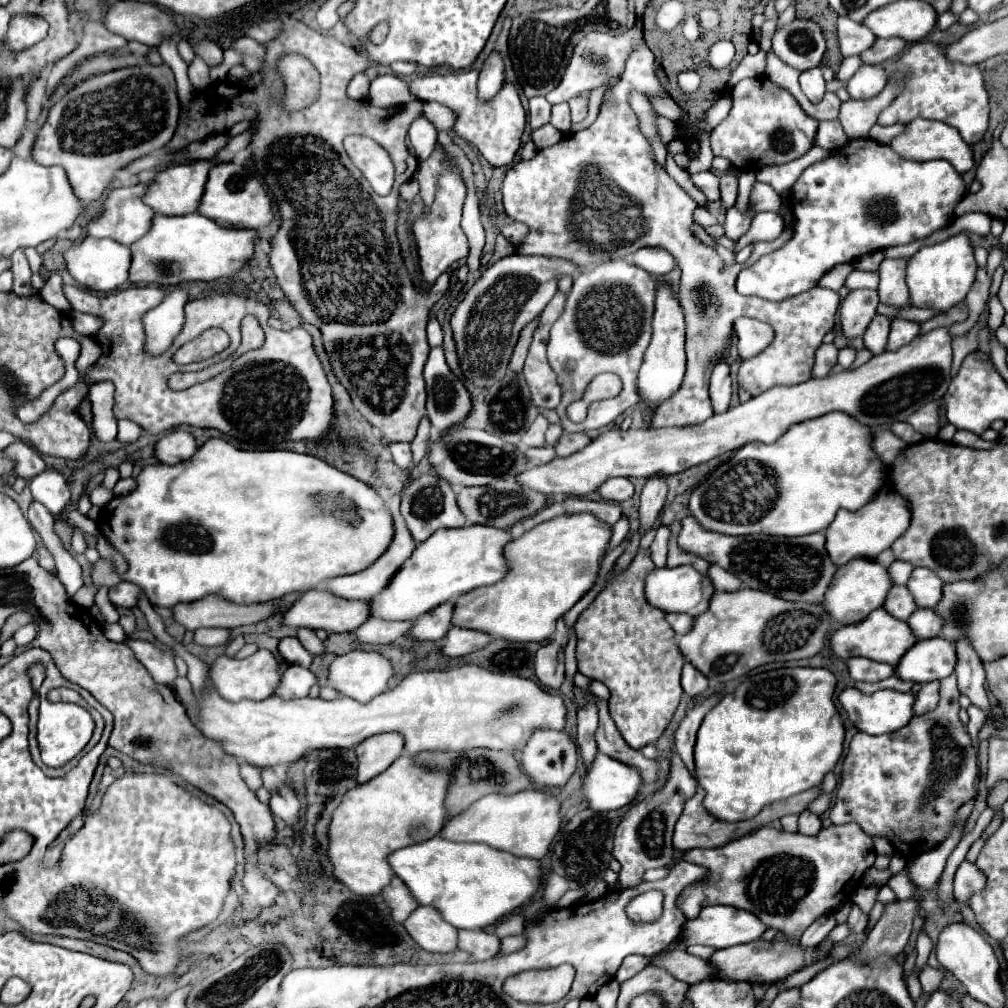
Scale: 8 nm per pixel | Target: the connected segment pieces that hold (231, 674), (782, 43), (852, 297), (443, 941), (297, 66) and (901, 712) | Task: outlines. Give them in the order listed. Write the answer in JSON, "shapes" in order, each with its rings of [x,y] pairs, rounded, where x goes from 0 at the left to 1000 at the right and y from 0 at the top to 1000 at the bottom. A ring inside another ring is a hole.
{"shapes":[[[[255,645],[251,651],[243,655],[235,653],[225,653],[219,651],[209,659],[209,675],[213,679],[213,685],[217,690],[221,690],[227,696],[237,696],[237,694],[261,694],[267,692],[273,681],[277,679],[277,667],[275,667],[275,655],[267,645]]],[[[787,20],[781,28],[769,30],[767,52],[791,71],[799,71],[813,65],[818,52],[818,38],[809,22]]],[[[844,288],[834,302],[834,323],[840,335],[854,333],[870,312],[870,288]]],[[[416,899],[408,909],[400,915],[406,929],[414,935],[422,944],[449,944],[453,938],[453,921],[443,917],[432,901]]],[[[285,54],[275,62],[275,71],[283,87],[283,95],[279,97],[279,105],[283,111],[301,109],[314,99],[317,75],[305,58],[297,54]]],[[[838,683],[832,688],[832,696],[834,696],[836,704],[840,706],[840,712],[844,714],[844,718],[852,726],[872,730],[872,728],[888,726],[888,724],[896,722],[904,714],[904,702],[906,702],[908,690],[904,687],[896,688],[896,687],[890,687],[890,685],[870,685],[868,688],[862,690],[862,688],[852,687],[850,683]]]]}

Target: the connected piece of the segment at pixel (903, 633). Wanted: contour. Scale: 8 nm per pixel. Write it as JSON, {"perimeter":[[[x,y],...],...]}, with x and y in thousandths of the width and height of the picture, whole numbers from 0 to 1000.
{"perimeter":[[[870,603],[858,615],[836,621],[830,627],[826,627],[822,633],[822,641],[828,651],[842,651],[842,653],[846,653],[846,651],[856,651],[856,653],[876,651],[874,653],[876,657],[890,659],[894,655],[894,651],[900,647],[900,643],[906,641],[908,635],[910,633],[904,631],[904,625],[900,623],[900,619],[896,615],[880,611],[880,607],[876,607],[876,603]]]}

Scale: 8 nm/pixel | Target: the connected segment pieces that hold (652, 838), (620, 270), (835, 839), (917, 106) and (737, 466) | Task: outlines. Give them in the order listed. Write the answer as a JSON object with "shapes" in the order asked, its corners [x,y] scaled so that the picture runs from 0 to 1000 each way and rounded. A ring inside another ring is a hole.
{"shapes":[[[[668,742],[664,772],[658,778],[658,782],[654,782],[652,786],[648,786],[640,794],[628,798],[626,804],[618,810],[616,817],[610,823],[608,845],[606,847],[616,857],[614,875],[618,879],[628,881],[628,879],[632,879],[636,875],[636,869],[638,869],[640,863],[658,861],[660,857],[666,855],[666,851],[668,851],[668,839],[666,839],[668,819],[670,819],[672,812],[676,810],[680,796],[689,788],[689,780],[691,780],[691,776],[689,776],[688,768],[682,764],[682,760],[674,752],[672,744]]],[[[606,258],[600,262],[594,262],[592,266],[584,270],[576,270],[566,286],[566,294],[563,294],[563,302],[555,317],[547,325],[547,335],[545,335],[545,345],[543,345],[543,355],[547,365],[553,371],[555,383],[559,385],[559,395],[557,401],[551,405],[551,409],[557,415],[557,423],[561,429],[582,429],[582,427],[592,427],[602,421],[606,421],[614,411],[618,411],[622,405],[630,403],[634,399],[632,385],[630,385],[630,375],[634,369],[634,363],[638,359],[638,349],[644,343],[646,337],[646,315],[648,315],[648,302],[650,302],[650,278],[644,270],[632,266],[626,260],[620,258]],[[596,369],[608,369],[616,375],[618,387],[614,393],[606,397],[594,397],[584,401],[582,415],[576,421],[570,421],[563,415],[563,403],[570,397],[578,395],[580,385],[584,379],[596,371]]],[[[826,817],[809,829],[753,821],[713,841],[680,845],[678,853],[703,861],[703,873],[684,879],[674,891],[680,911],[689,911],[701,897],[721,897],[749,907],[783,935],[793,935],[803,917],[830,903],[840,893],[842,873],[844,885],[848,885],[856,865],[868,855],[868,843],[864,831],[850,817]]],[[[906,44],[884,67],[882,77],[888,69],[902,71],[902,79],[898,81],[898,89],[890,95],[882,107],[878,107],[872,115],[872,123],[902,123],[906,117],[922,117],[938,121],[951,129],[959,143],[967,143],[979,131],[981,119],[981,99],[979,89],[975,85],[975,75],[969,65],[957,63],[941,63],[930,44]]],[[[838,409],[787,421],[765,440],[743,438],[688,486],[686,512],[703,528],[721,532],[761,528],[785,534],[814,528],[830,506],[852,506],[874,484],[878,462],[862,438],[864,427]]]]}

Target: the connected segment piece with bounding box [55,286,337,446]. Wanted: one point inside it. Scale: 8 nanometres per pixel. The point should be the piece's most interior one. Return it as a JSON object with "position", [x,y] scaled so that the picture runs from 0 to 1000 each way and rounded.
{"position":[277,389]}

